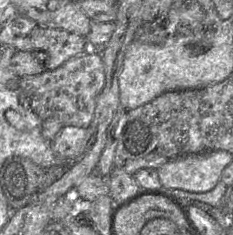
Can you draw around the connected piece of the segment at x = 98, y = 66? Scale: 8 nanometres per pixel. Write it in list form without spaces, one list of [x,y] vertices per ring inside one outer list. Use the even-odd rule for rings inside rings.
[[[81,53],[64,62],[54,70],[37,75],[20,77],[19,98],[42,121],[57,118],[63,126],[88,128],[96,106],[96,99],[105,84],[105,67],[102,53]]]

